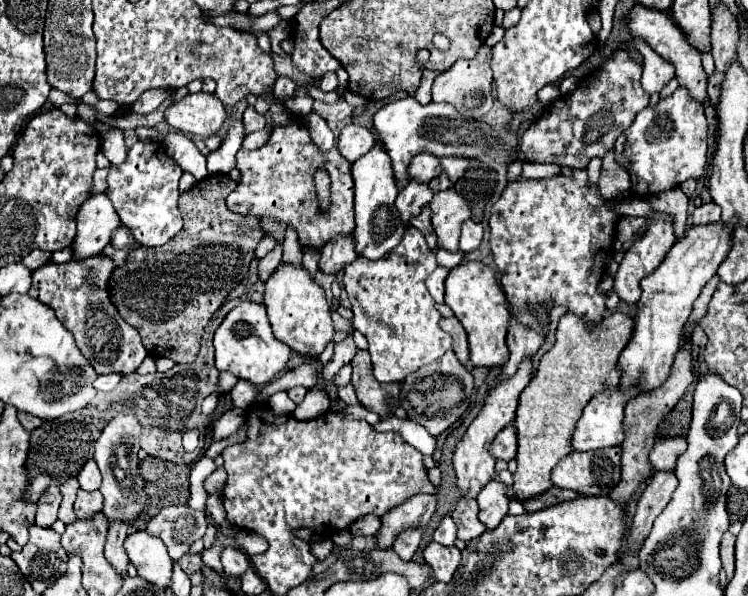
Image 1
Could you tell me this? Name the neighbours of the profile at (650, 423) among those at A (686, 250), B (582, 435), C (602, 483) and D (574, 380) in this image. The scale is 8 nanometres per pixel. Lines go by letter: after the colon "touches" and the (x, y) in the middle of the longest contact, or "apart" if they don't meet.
A: touches (664, 380)
B: touches (623, 419)
C: touches (620, 471)
D: apart

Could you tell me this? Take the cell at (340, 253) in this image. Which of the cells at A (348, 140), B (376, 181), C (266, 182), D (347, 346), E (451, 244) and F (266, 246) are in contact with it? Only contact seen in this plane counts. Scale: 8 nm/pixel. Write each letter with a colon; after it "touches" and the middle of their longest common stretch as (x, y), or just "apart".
A: apart
B: touches (354, 245)
C: touches (334, 240)
D: apart
E: apart
F: apart

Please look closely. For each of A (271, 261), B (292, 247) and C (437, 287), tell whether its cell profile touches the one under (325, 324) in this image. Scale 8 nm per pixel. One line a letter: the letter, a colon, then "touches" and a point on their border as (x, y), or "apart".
A: touches (273, 273)
B: touches (291, 264)
C: apart

